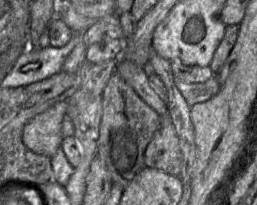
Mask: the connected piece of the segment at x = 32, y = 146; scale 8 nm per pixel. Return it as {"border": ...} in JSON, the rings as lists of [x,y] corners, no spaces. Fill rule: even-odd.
{"border":[[[67,100],[59,101],[32,118],[23,128],[24,145],[34,153],[52,158],[61,147],[62,120],[67,108]]]}

